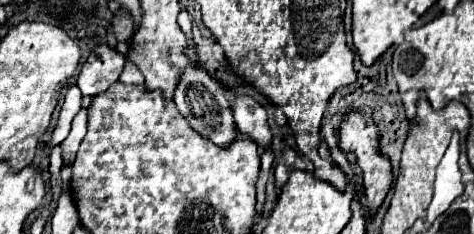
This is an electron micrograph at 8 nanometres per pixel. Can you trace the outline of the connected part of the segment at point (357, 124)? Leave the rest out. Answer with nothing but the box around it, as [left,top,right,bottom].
[339,113,391,213]

